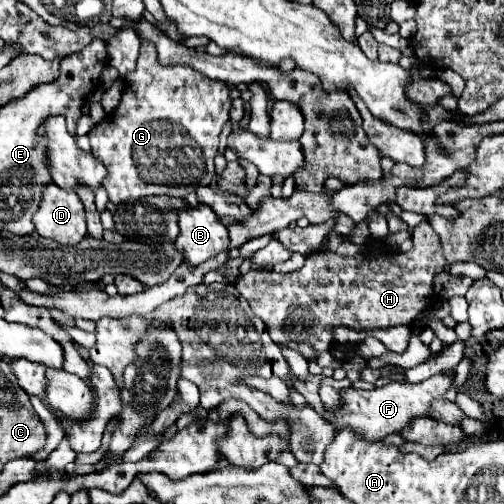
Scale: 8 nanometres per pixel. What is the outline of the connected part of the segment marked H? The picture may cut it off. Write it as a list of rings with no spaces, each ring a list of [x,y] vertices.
[[[428,221],[416,225],[412,233],[414,249],[410,249],[408,253],[390,247],[386,247],[385,250],[384,243],[366,251],[362,259],[340,257],[332,251],[318,251],[306,255],[304,267],[294,273],[274,277],[272,273],[250,271],[246,275],[240,275],[234,287],[240,291],[242,297],[246,297],[254,315],[258,315],[266,323],[268,333],[276,345],[286,345],[290,349],[300,351],[306,359],[312,359],[318,353],[328,351],[332,347],[332,329],[336,325],[344,325],[354,331],[374,331],[388,329],[394,325],[412,325],[412,321],[422,311],[426,311],[438,301],[434,293],[434,277],[446,267],[442,247],[438,245],[438,235],[432,231]]]

